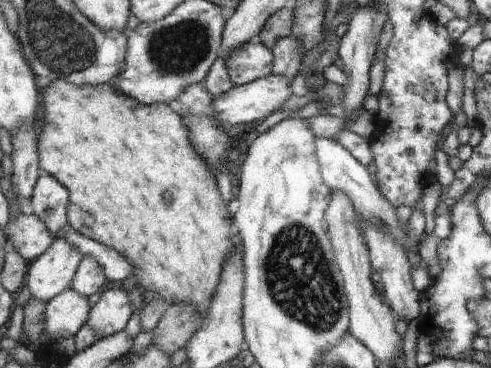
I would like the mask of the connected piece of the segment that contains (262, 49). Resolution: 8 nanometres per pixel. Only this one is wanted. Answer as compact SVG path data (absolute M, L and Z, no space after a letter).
M258 36L248 40L248 43L242 44L242 47L233 50L231 56L224 61L228 75L235 86L243 86L272 74L273 53L260 41Z

